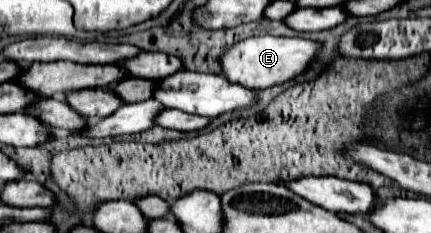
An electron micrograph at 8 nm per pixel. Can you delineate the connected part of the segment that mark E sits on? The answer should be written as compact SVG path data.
M251 36L247 40L241 40L239 44L233 44L219 56L221 72L231 80L233 84L245 84L245 88L269 88L275 84L283 84L291 80L293 76L301 74L305 66L311 62L313 54L317 50L317 44L305 38L277 38L277 36Z

